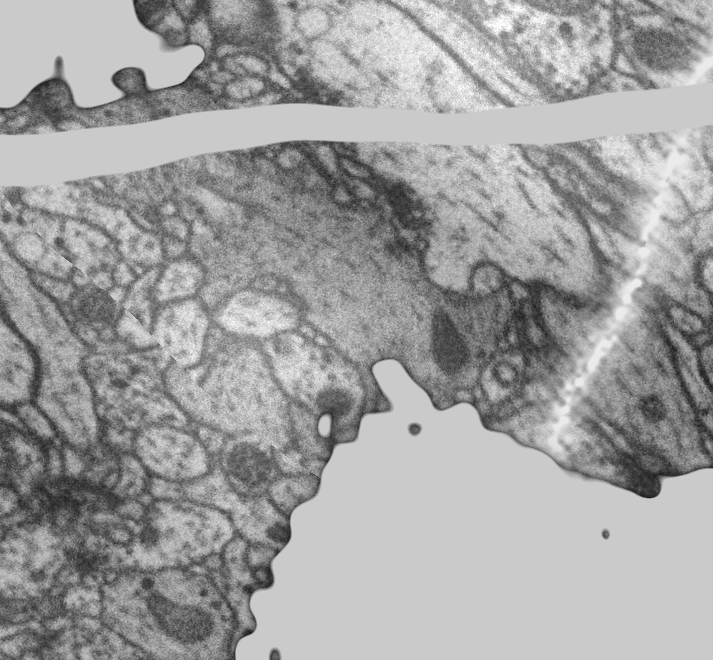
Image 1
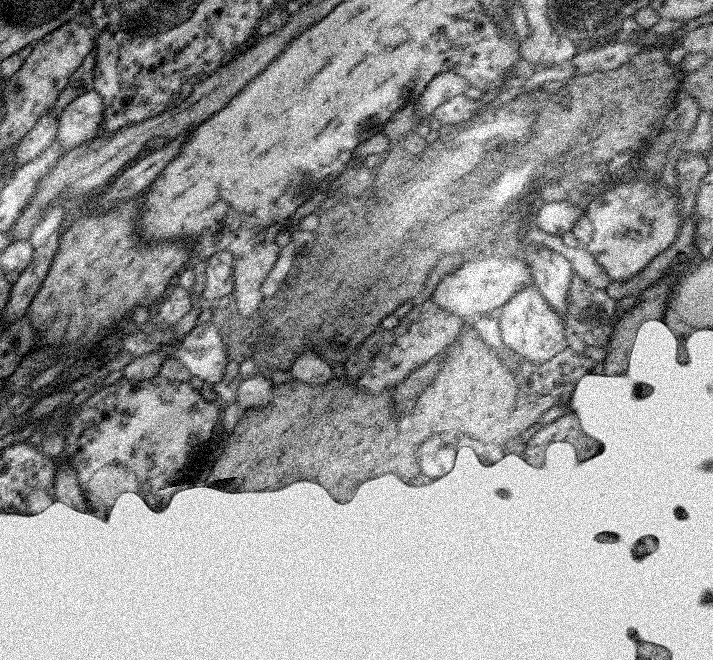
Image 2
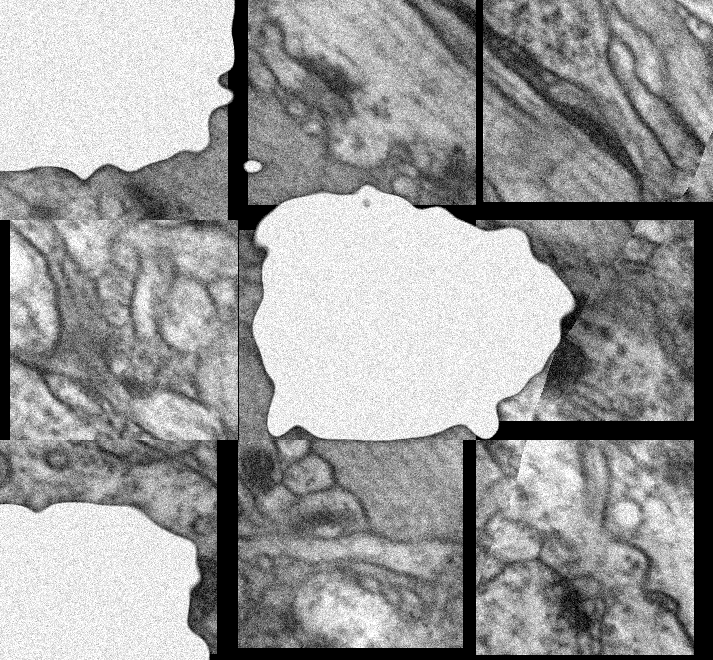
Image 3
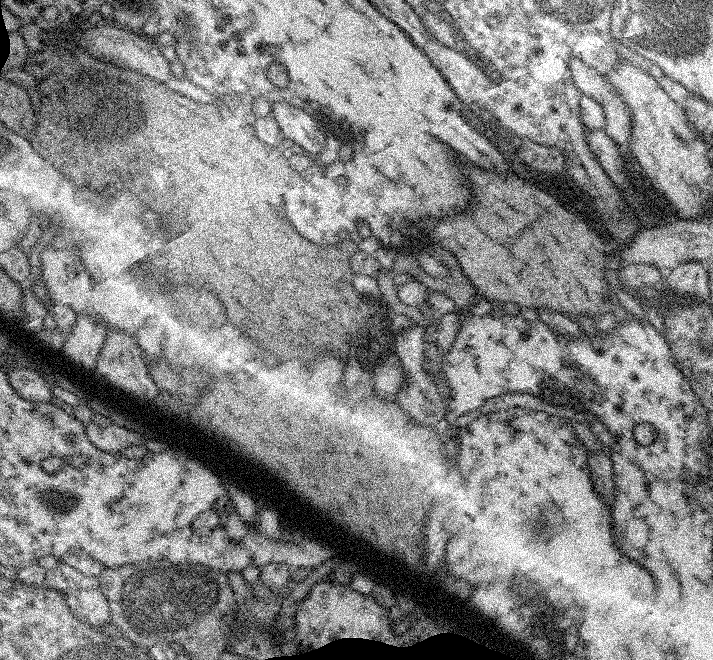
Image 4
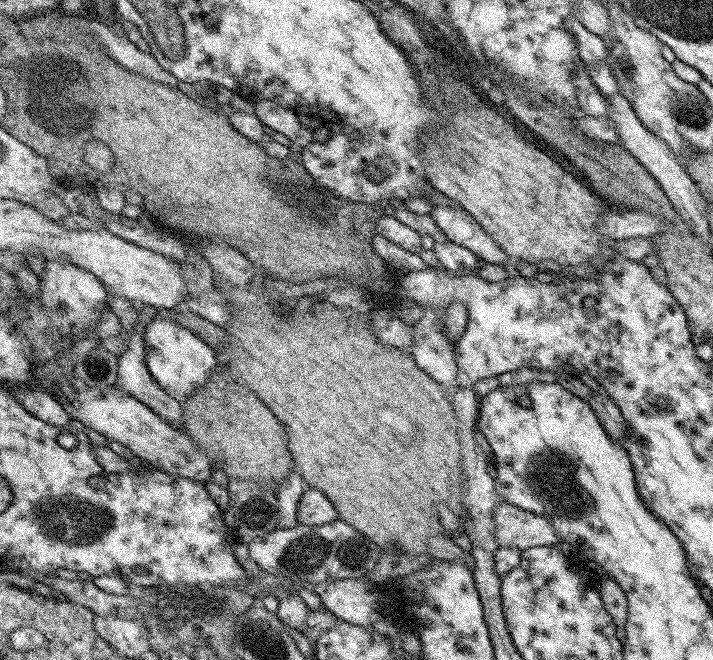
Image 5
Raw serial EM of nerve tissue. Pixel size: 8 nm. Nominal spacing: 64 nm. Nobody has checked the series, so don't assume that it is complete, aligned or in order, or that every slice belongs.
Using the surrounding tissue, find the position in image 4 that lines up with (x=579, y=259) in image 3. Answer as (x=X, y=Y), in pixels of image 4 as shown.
(x=572, y=328)

